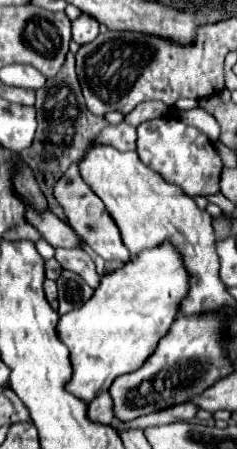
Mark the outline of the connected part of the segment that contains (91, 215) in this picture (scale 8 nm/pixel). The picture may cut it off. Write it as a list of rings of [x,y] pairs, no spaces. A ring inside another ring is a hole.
[[[73,162],[69,166],[67,172],[61,174],[61,178],[57,180],[55,188],[53,188],[53,194],[57,198],[57,202],[61,204],[65,216],[67,216],[67,222],[69,226],[77,232],[77,236],[81,236],[81,240],[93,250],[97,252],[101,258],[105,260],[119,260],[119,262],[127,262],[129,260],[129,250],[125,248],[125,244],[121,242],[121,236],[119,236],[119,228],[117,224],[113,222],[113,218],[109,216],[107,208],[101,204],[101,200],[97,200],[95,192],[91,192],[89,184],[85,184],[81,180],[81,172],[79,172],[79,162]]]

